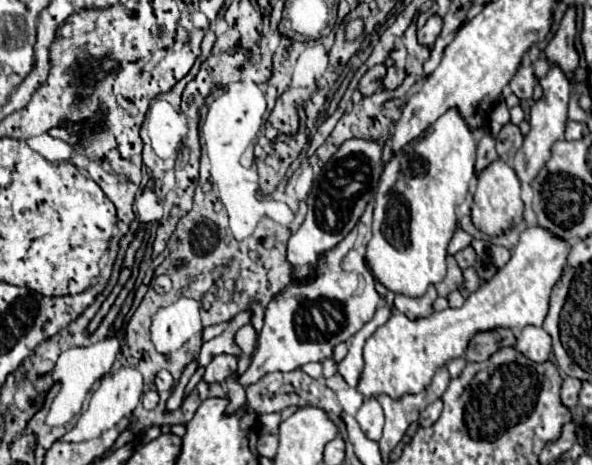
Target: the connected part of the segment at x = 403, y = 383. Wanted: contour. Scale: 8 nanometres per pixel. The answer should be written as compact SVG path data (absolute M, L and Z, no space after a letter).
M527 227L517 247L511 251L511 259L497 275L471 293L463 307L443 309L425 319L409 319L393 309L391 319L381 325L367 341L363 349L365 369L359 381L359 391L365 397L377 397L387 393L393 399L403 397L405 393L423 391L435 371L445 365L451 357L461 357L469 345L469 339L479 331L489 331L495 327L527 327L543 325L549 307L549 295L569 253L569 243L565 239L553 239L543 227Z

